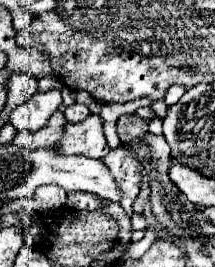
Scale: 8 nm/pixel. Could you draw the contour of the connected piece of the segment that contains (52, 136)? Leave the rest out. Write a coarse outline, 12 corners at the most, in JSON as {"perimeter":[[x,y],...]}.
{"perimeter":[[52,114],[48,128],[38,132],[38,146],[52,146],[64,132],[66,118]]}

